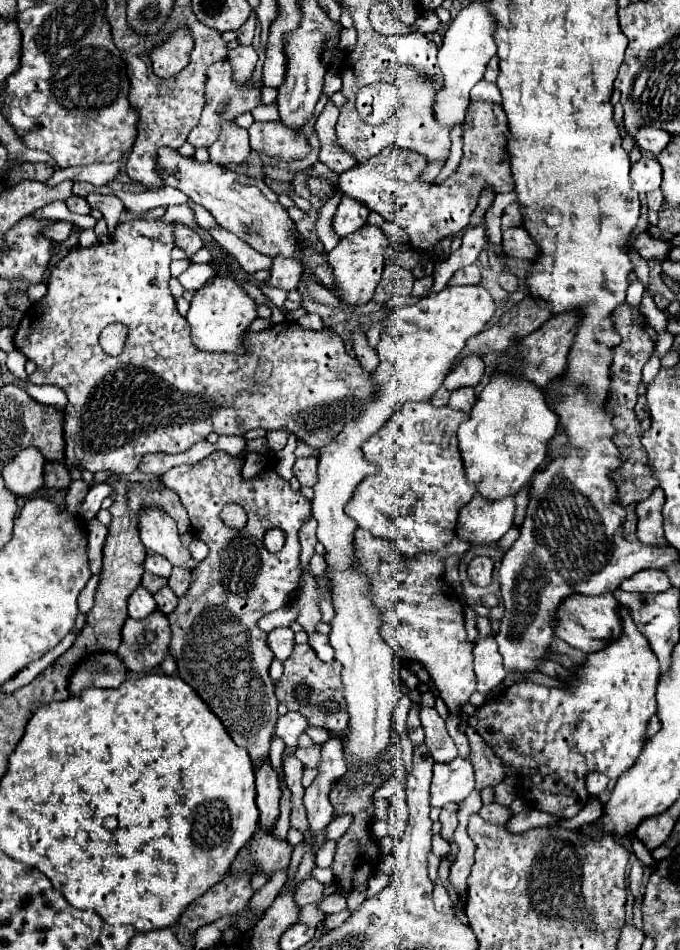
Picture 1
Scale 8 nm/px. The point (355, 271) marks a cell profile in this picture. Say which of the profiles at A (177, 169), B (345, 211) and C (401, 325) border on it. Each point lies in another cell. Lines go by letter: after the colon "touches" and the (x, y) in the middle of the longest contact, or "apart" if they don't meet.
A: touches (332, 273)
B: touches (352, 232)
C: apart

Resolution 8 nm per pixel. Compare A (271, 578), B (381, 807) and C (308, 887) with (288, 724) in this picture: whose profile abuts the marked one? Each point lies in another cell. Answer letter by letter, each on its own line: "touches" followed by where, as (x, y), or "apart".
A: touches (275, 725)
B: apart
C: apart

